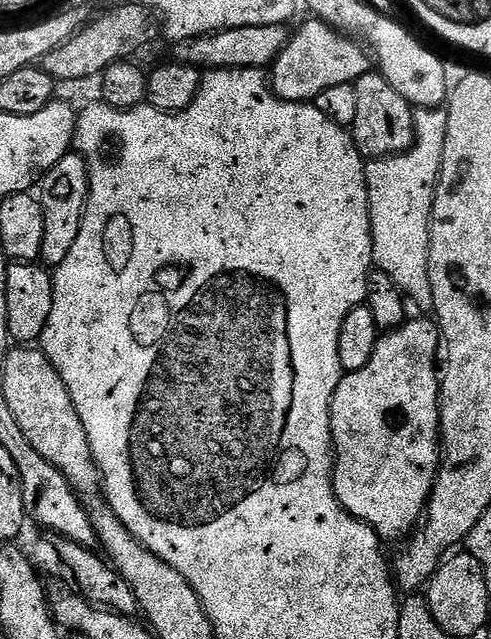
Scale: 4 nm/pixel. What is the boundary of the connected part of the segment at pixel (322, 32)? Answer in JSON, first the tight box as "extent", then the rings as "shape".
{"extent":[271,18,371,102],"shape":[[[309,18],[309,21],[302,26],[298,32],[294,31],[286,42],[285,48],[271,65],[271,87],[273,93],[281,100],[300,100],[302,102],[313,102],[323,90],[340,84],[353,84],[371,68],[371,56],[360,43],[353,41],[354,37],[349,34],[342,34],[336,28],[316,18]]]}

